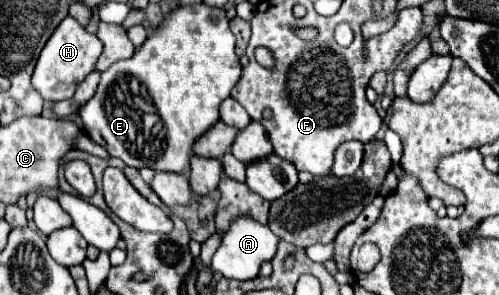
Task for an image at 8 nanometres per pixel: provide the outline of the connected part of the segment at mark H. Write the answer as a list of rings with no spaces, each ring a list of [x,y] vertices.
[[[65,17],[59,27],[53,31],[53,35],[49,37],[49,41],[45,43],[41,55],[39,55],[39,61],[35,65],[35,71],[33,71],[33,77],[31,77],[31,83],[33,87],[39,91],[39,95],[45,99],[45,101],[61,101],[61,99],[69,99],[73,97],[77,85],[95,69],[95,63],[101,55],[101,41],[87,33],[85,27],[81,27],[73,17]]]

